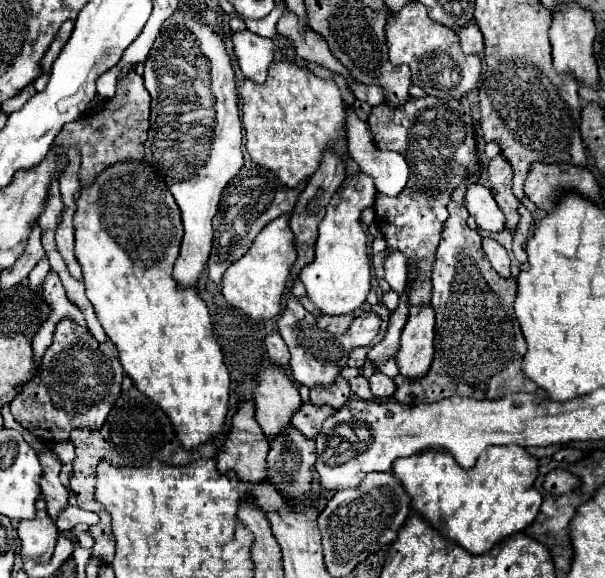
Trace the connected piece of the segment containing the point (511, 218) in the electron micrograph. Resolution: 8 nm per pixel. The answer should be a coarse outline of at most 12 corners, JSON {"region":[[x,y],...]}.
{"region":[[498,155],[488,163],[494,199],[514,233],[522,203],[512,193],[512,169]]}

